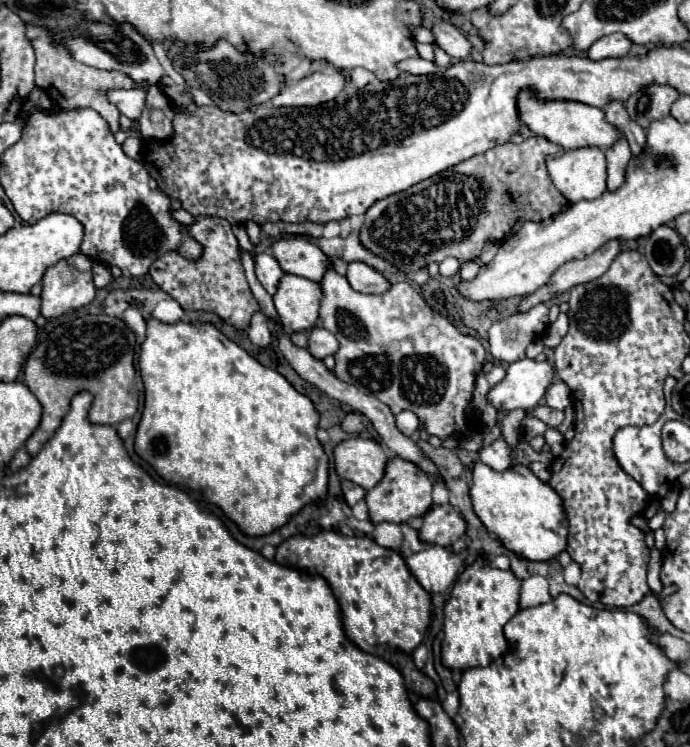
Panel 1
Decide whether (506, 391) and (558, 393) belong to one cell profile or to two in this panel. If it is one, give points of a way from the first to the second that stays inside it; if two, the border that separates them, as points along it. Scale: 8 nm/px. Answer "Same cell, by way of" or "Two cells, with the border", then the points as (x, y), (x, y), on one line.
Two cells, with the border (543, 402), (543, 398), (545, 397), (546, 391), (548, 391), (549, 386), (552, 386), (553, 382), (556, 382), (558, 379)

